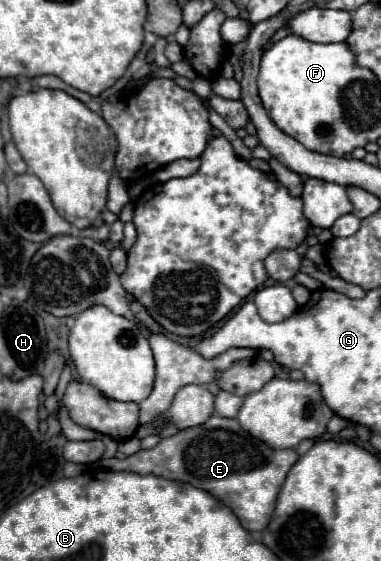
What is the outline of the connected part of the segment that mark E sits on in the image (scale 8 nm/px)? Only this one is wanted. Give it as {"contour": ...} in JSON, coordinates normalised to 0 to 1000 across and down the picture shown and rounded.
{"contour":[[[559,738],[538,756],[486,763],[449,781],[428,781],[396,802],[365,802],[360,809],[333,813],[323,820],[286,816],[265,827],[281,838],[407,845],[438,856],[475,856],[512,870],[543,873],[591,902],[606,902],[627,930],[638,930],[638,941],[664,948],[690,945],[706,934],[711,916],[722,909],[727,881],[780,816],[785,813],[769,799],[711,799],[696,788],[664,781],[654,770],[643,770],[617,745],[585,745]]]}

